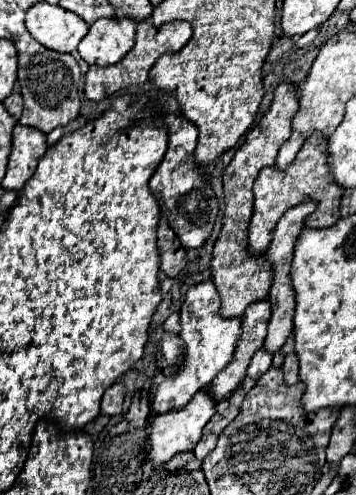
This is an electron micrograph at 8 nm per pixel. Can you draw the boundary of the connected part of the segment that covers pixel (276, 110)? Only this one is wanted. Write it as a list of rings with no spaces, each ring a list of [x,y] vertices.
[[[282,81],[276,91],[274,91],[274,101],[270,105],[270,111],[258,121],[254,129],[246,135],[244,143],[236,151],[234,159],[224,171],[224,217],[222,217],[222,229],[220,235],[214,243],[212,251],[212,261],[210,261],[210,271],[212,271],[212,283],[216,285],[220,293],[220,315],[226,319],[232,317],[242,317],[246,307],[252,303],[264,301],[270,289],[270,267],[262,257],[252,257],[248,253],[248,243],[246,243],[246,233],[248,233],[248,223],[252,217],[252,183],[260,169],[274,165],[276,153],[282,147],[284,141],[290,139],[292,133],[292,117],[298,111],[298,95],[290,87],[288,81]]]

